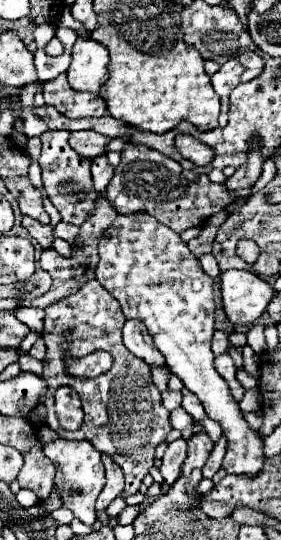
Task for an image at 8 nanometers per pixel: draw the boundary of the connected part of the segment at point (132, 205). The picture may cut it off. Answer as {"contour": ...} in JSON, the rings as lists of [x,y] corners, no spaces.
{"contour":[[[126,142],[122,160],[106,188],[106,198],[118,214],[148,212],[176,234],[182,234],[188,228],[202,226],[212,214],[226,210],[232,202],[232,192],[228,192],[224,184],[214,184],[206,174],[184,170],[176,160],[166,158],[148,146]]]}

